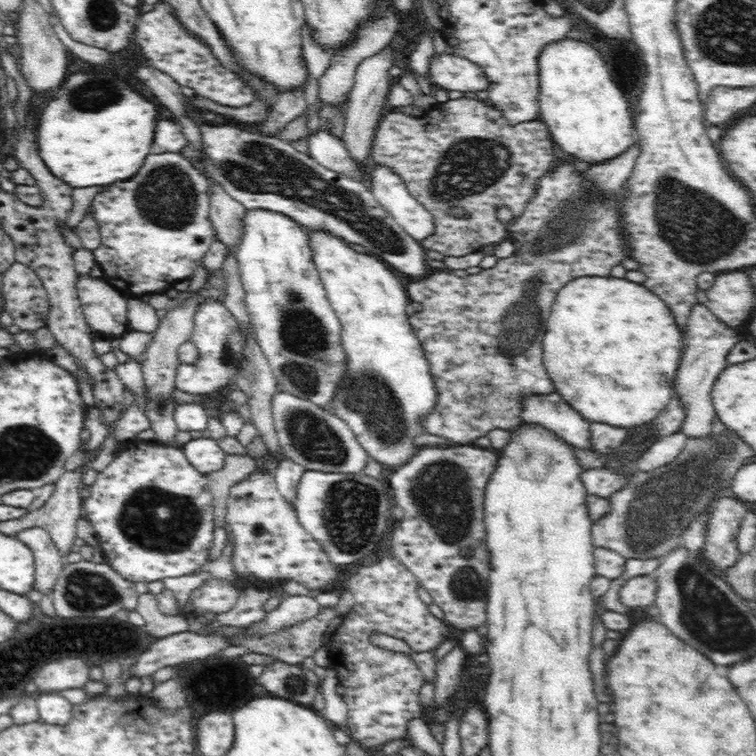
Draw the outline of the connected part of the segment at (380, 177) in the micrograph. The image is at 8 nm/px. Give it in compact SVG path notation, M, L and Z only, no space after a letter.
M372 163L371 169L373 173L370 173L370 182L367 186L388 214L394 217L394 220L418 242L432 236L434 230L433 215L409 193L402 177L397 176L391 172L390 168L385 168L380 164Z

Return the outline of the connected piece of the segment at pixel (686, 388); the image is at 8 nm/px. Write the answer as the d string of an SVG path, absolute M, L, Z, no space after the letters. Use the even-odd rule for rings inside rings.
M698 301L696 306L692 307L688 321L685 324L686 348L684 354L681 355L681 364L676 374L676 388L673 390L673 395L676 395L682 410L684 410L684 422L680 431L687 438L710 438L712 436L712 424L715 422L716 412L711 401L711 392L716 378L720 376L720 372L727 366L727 356L732 350L732 347L742 338L740 331L744 327L730 327L721 322L721 320L712 314L712 311Z

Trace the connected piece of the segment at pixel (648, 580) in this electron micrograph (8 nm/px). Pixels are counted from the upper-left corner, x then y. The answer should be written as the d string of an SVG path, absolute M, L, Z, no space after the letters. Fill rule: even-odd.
M643 574L628 578L620 589L621 602L626 608L650 606L656 600L658 583L654 574Z

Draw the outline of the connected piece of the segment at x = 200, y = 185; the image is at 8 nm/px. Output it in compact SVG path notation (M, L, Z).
M155 151L147 157L142 165L142 170L136 173L134 178L126 179L113 183L109 189L97 194L91 202L90 212L94 220L98 221L98 226L101 234L101 244L92 251L95 261L100 266L101 277L110 285L118 290L122 295L129 299L135 299L147 293L159 294L172 289L174 284L180 280L190 278L194 270L199 267L200 258L209 249L209 246L216 240L213 223L209 219L210 212L210 195L209 195L210 181L193 166L193 163L186 159L185 156L174 152L160 152Z

